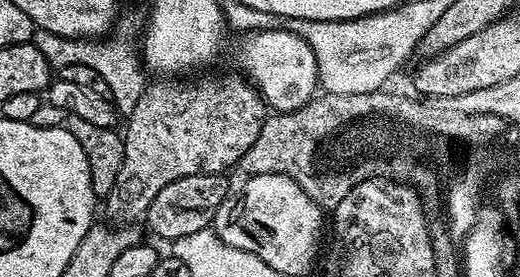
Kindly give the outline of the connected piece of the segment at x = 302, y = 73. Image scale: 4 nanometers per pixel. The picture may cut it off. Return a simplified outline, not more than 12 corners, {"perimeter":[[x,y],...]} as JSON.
{"perimeter":[[275,26],[243,35],[238,60],[275,113],[319,91],[316,54]]}

